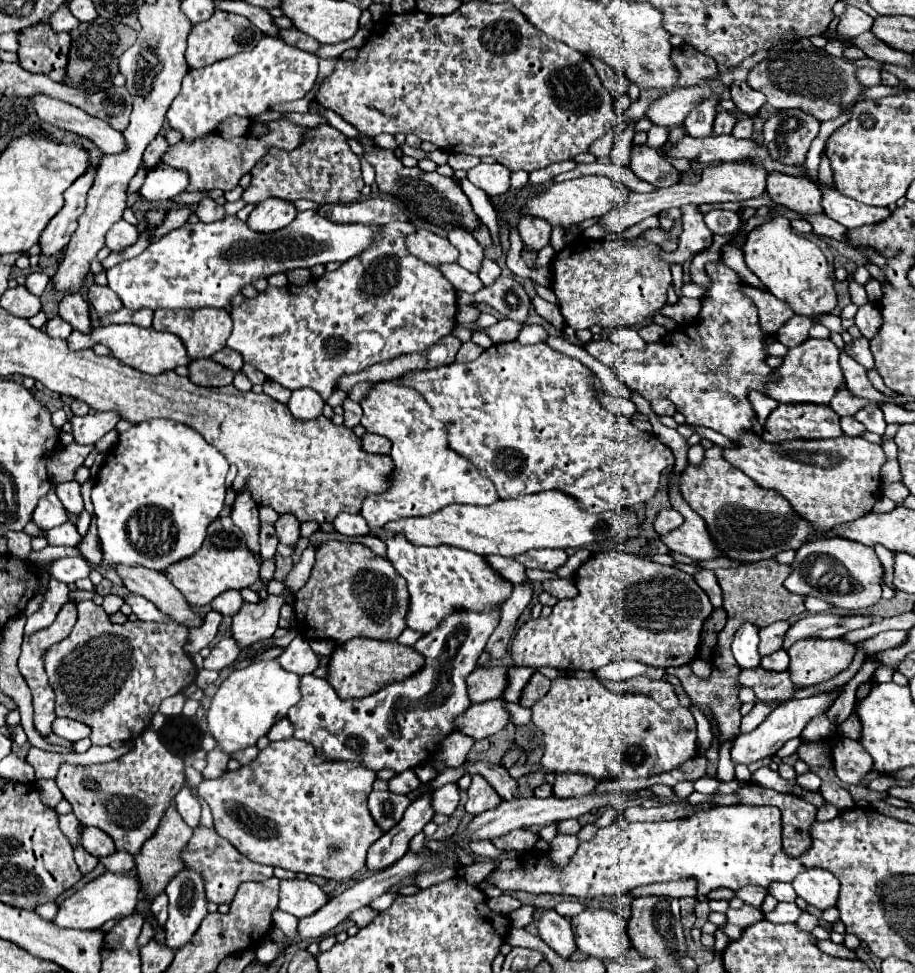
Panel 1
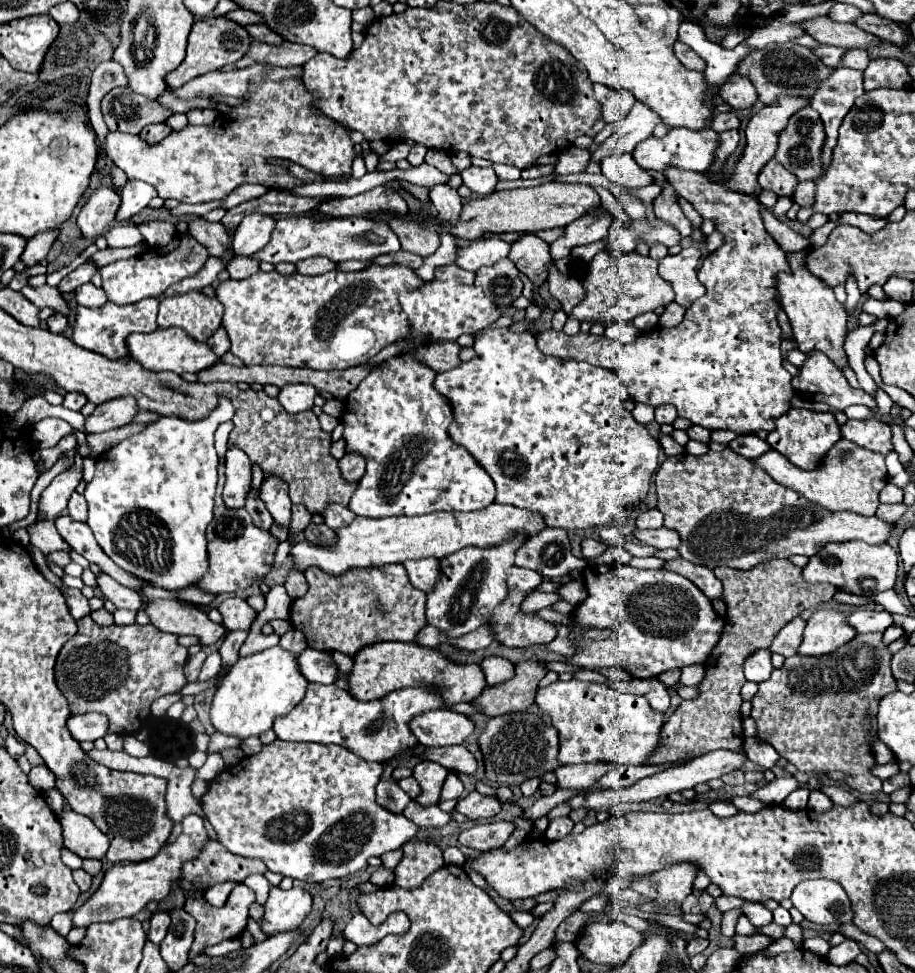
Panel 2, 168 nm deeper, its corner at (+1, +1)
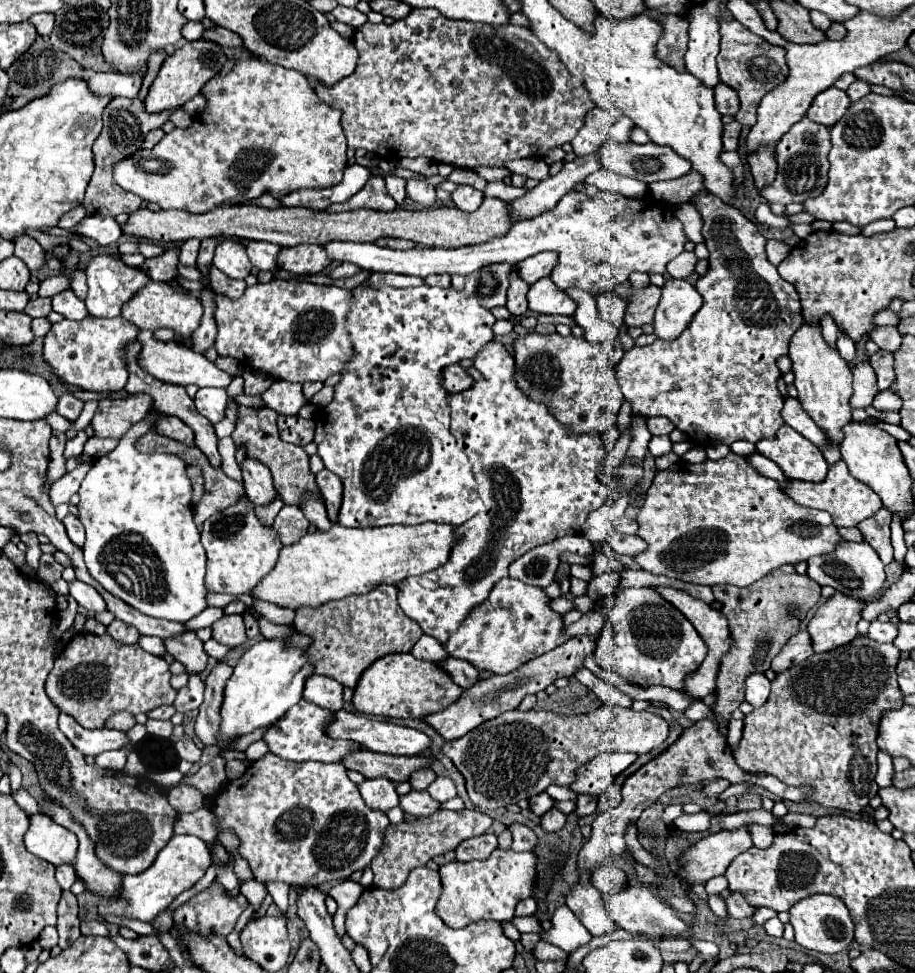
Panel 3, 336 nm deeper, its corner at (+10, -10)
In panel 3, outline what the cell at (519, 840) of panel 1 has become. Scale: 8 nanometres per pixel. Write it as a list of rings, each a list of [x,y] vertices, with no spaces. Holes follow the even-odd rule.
[[[484,833],[480,837],[466,839],[456,847],[456,859],[458,861],[474,861],[474,859],[486,859],[494,849],[498,847],[496,835]]]

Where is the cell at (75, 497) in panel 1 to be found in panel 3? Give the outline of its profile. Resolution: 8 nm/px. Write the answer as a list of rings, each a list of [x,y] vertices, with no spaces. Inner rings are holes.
[[[68,515],[64,519],[64,527],[66,527],[66,533],[68,533],[70,541],[74,545],[78,545],[78,547],[84,547],[84,527],[82,527],[82,523],[74,515]]]

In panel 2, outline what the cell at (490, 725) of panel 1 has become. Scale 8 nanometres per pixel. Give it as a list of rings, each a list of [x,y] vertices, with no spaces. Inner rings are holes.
[[[439,710],[439,712],[425,712],[411,722],[415,736],[427,748],[449,746],[449,744],[463,744],[473,732],[475,722],[469,720],[461,712],[453,710]]]

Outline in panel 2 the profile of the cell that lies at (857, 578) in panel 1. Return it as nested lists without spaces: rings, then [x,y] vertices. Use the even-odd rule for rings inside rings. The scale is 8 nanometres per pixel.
[[[861,540],[831,542],[809,558],[807,566],[801,570],[801,576],[809,584],[833,584],[837,590],[851,594],[877,594],[893,588],[897,578],[897,562],[899,556],[889,544],[871,546]]]

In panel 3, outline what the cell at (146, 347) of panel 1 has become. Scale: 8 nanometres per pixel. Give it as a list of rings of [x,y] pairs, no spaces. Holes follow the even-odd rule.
[[[140,329],[138,331],[138,341],[142,343],[142,355],[138,357],[138,361],[142,363],[142,367],[146,367],[146,371],[150,371],[150,375],[154,375],[156,379],[164,381],[164,383],[174,383],[174,385],[198,385],[198,387],[228,387],[232,377],[224,371],[220,371],[212,361],[208,361],[204,355],[182,347],[178,343],[158,343],[152,337],[152,331]]]

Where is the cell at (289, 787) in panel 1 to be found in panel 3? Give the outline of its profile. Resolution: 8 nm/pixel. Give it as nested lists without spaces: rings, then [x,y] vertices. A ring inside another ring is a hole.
[[[266,753],[254,761],[240,779],[234,779],[214,799],[214,811],[222,829],[232,829],[240,837],[238,853],[246,857],[254,877],[262,883],[284,881],[288,885],[322,885],[348,879],[354,871],[366,869],[382,847],[382,831],[390,825],[386,813],[368,809],[356,783],[346,777],[342,763],[314,761],[282,761],[274,753]]]

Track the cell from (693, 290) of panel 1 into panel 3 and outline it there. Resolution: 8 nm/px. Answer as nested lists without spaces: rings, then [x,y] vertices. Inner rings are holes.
[[[666,281],[662,287],[660,305],[654,315],[654,335],[664,341],[676,339],[684,329],[688,329],[690,319],[700,307],[702,297],[688,281]]]

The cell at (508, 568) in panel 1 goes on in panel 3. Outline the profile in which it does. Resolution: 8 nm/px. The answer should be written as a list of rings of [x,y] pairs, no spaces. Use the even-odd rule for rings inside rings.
[[[506,577],[500,579],[488,599],[474,607],[460,627],[450,633],[444,649],[448,655],[472,663],[478,671],[506,675],[524,665],[528,659],[566,643],[568,637],[562,631],[562,615],[550,609],[550,597],[542,587]]]

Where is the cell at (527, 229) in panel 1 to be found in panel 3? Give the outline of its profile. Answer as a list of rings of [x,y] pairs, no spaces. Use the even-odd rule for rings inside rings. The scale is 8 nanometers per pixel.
[[[512,271],[510,289],[508,289],[508,301],[506,301],[506,309],[510,311],[512,317],[522,317],[528,311],[528,301],[526,301],[528,287],[530,285],[522,283],[522,279],[518,279],[518,273]]]

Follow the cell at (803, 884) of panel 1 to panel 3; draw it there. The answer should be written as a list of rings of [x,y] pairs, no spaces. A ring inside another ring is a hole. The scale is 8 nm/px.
[[[812,895],[808,899],[798,901],[792,909],[790,909],[790,923],[794,927],[794,935],[796,935],[796,943],[804,949],[810,951],[820,951],[820,953],[840,953],[844,949],[848,949],[848,945],[854,941],[854,923],[852,917],[846,909],[846,905],[832,895]]]

